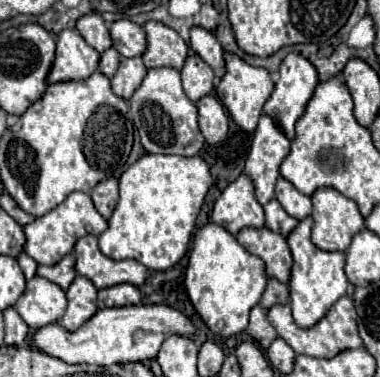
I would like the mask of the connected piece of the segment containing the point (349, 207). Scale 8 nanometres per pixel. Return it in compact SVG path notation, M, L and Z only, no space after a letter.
M318 189L312 195L312 205L312 243L322 251L346 251L352 237L364 229L358 205L336 189Z

